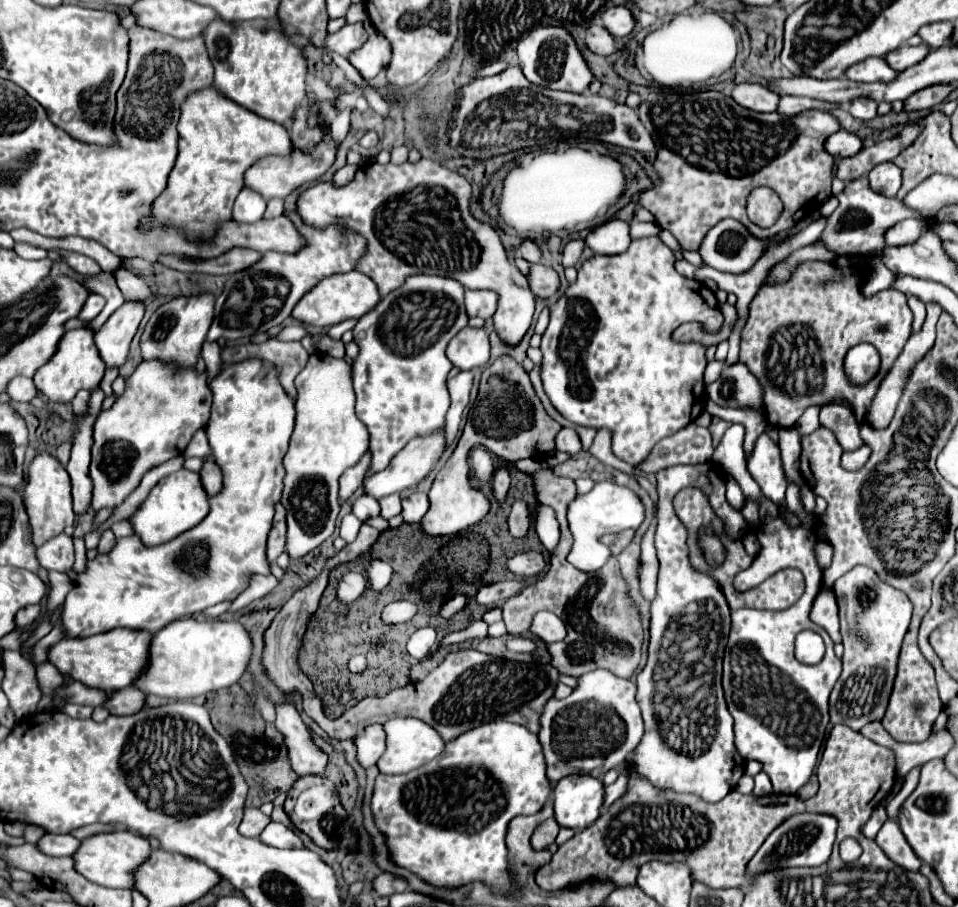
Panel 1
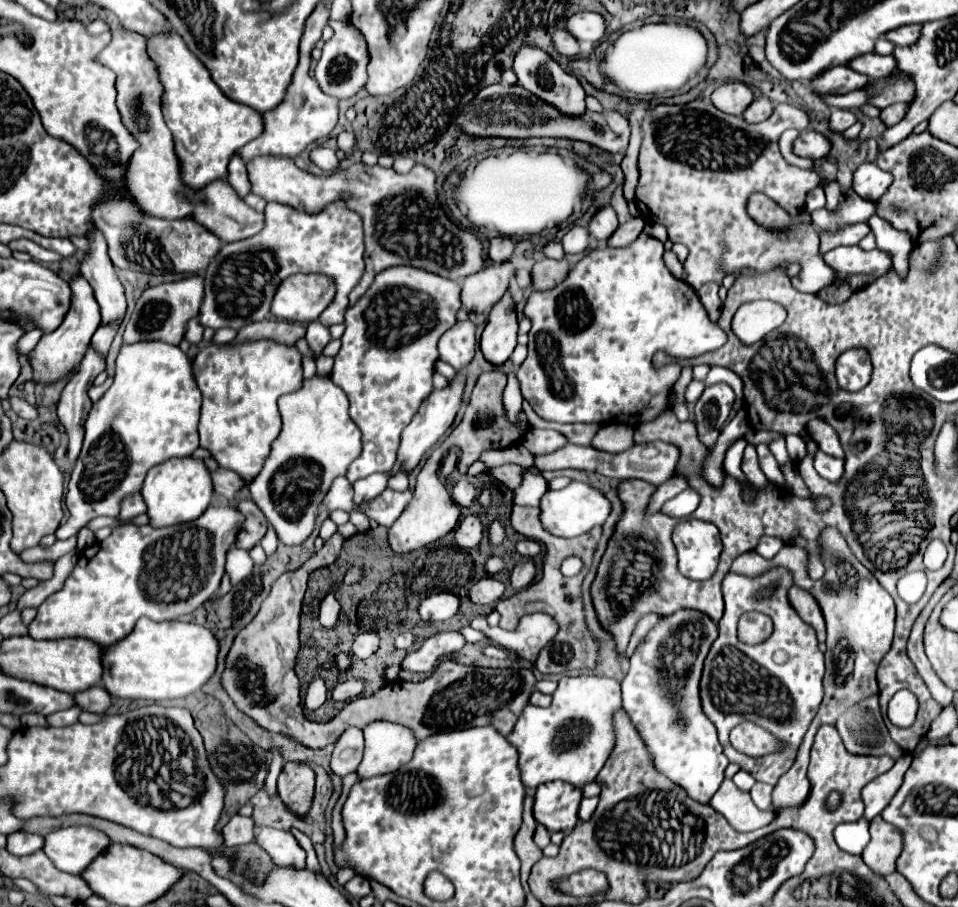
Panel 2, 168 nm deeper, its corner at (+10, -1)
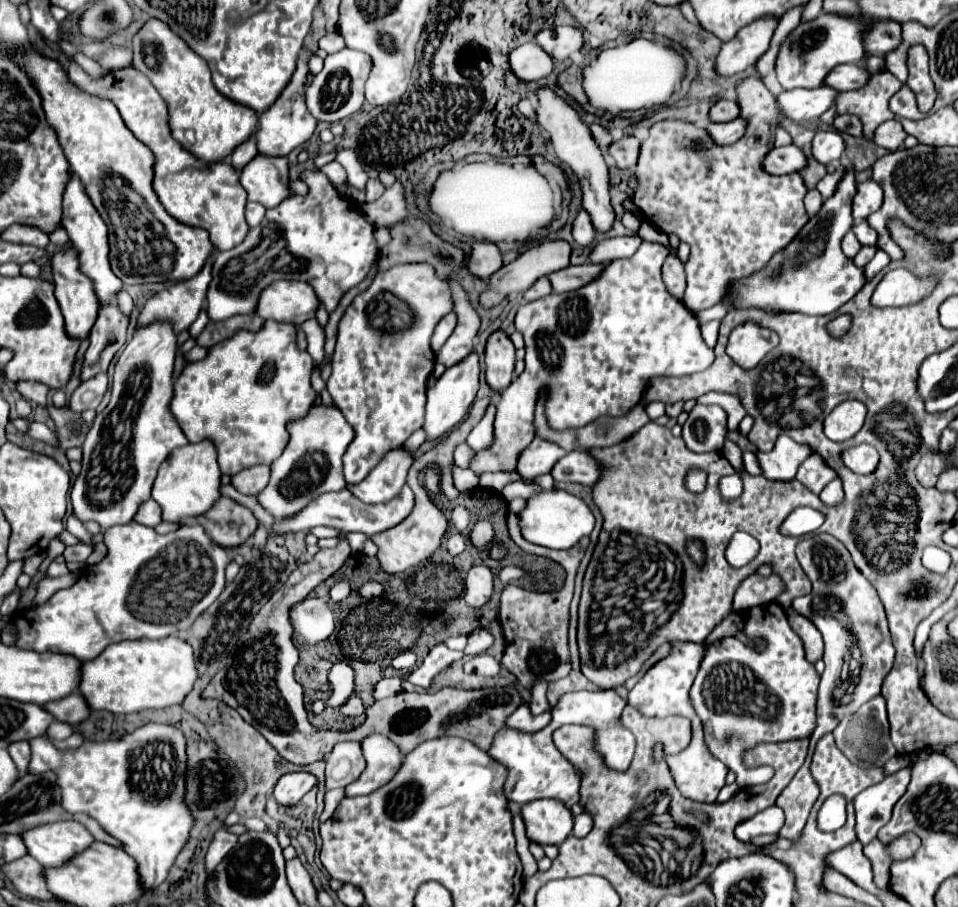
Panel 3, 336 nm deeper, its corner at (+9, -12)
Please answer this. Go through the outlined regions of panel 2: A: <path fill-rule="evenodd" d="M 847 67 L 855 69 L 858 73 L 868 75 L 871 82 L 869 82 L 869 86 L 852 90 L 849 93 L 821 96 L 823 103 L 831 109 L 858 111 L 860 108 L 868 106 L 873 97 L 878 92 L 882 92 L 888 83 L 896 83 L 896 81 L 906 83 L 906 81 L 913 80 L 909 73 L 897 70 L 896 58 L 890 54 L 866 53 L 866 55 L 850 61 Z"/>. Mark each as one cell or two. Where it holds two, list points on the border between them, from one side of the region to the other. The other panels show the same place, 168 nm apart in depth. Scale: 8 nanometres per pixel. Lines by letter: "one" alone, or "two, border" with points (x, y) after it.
A: two, border (896, 70), (883, 76), (871, 80)

